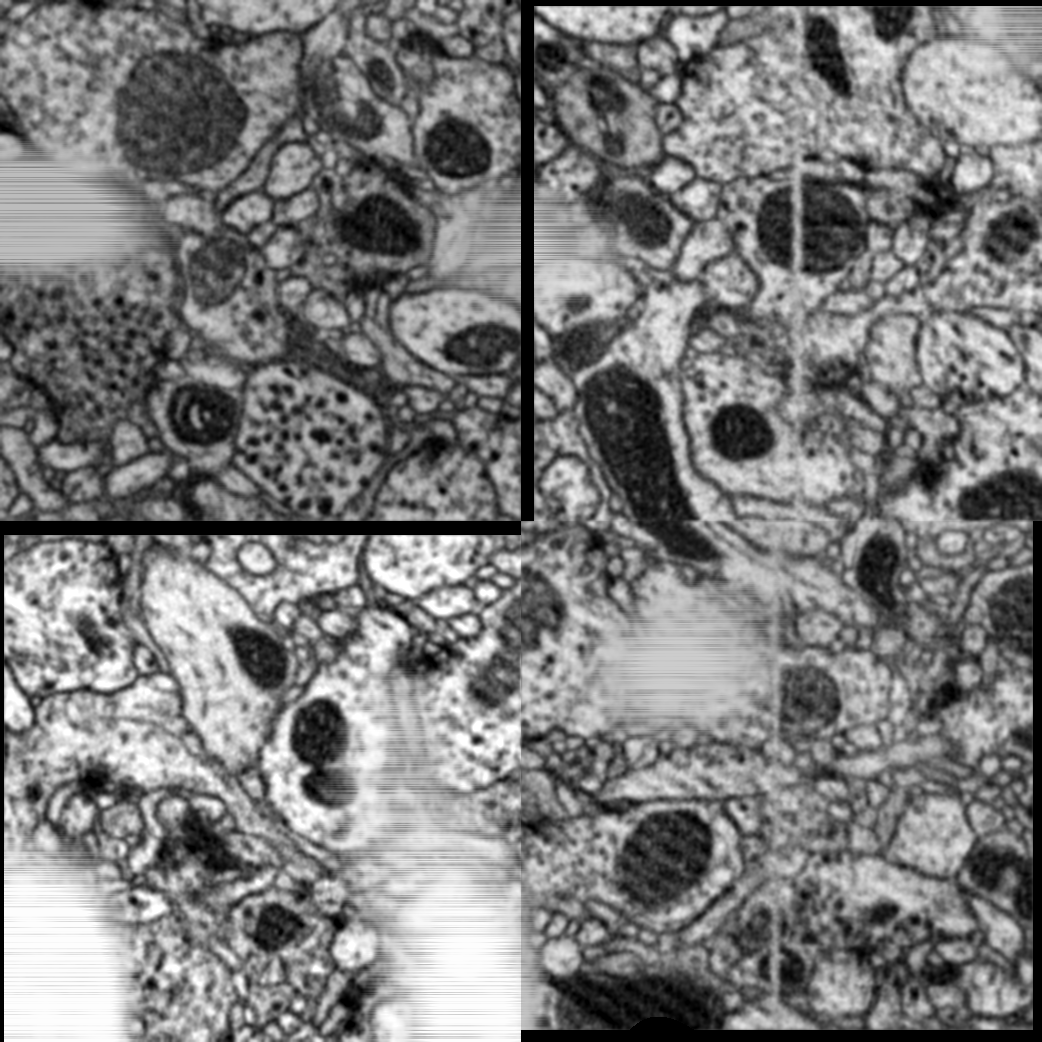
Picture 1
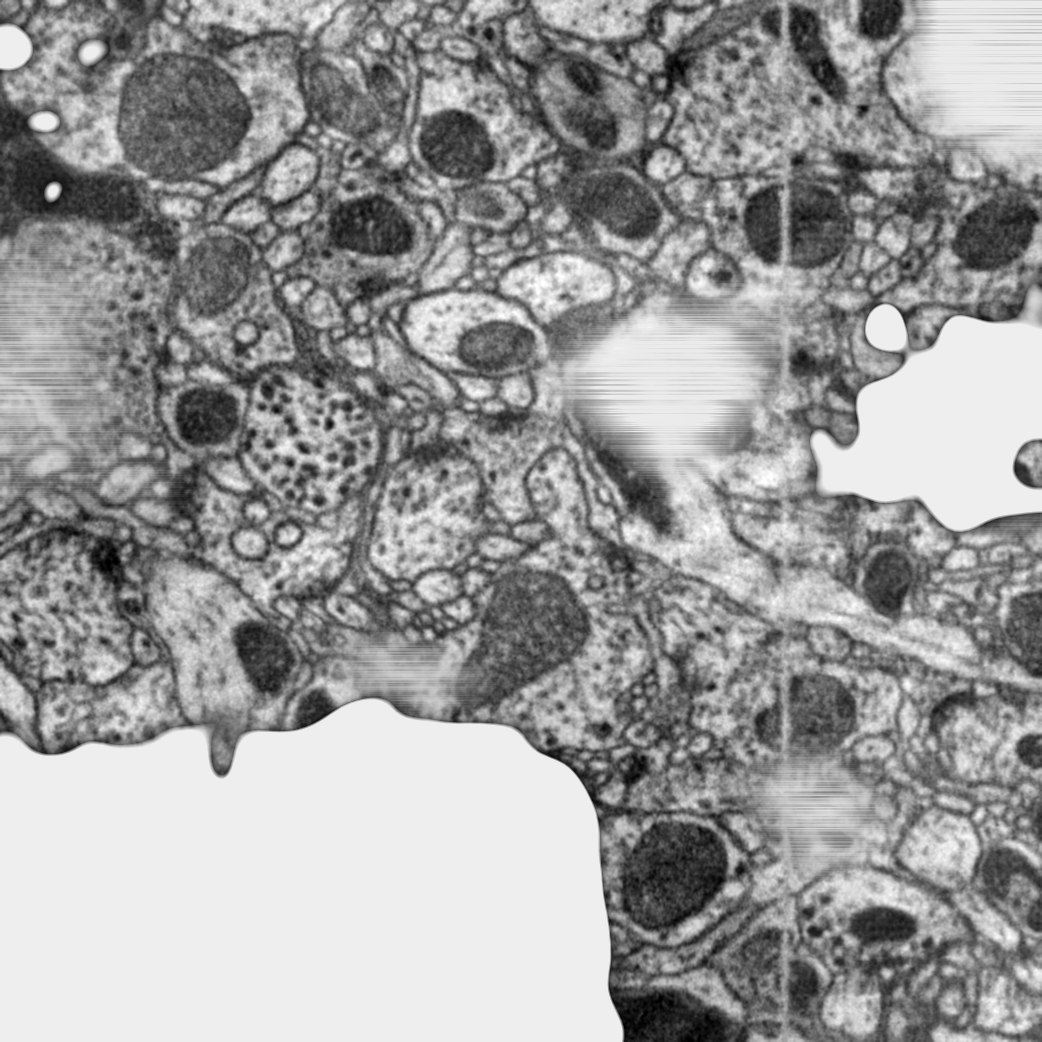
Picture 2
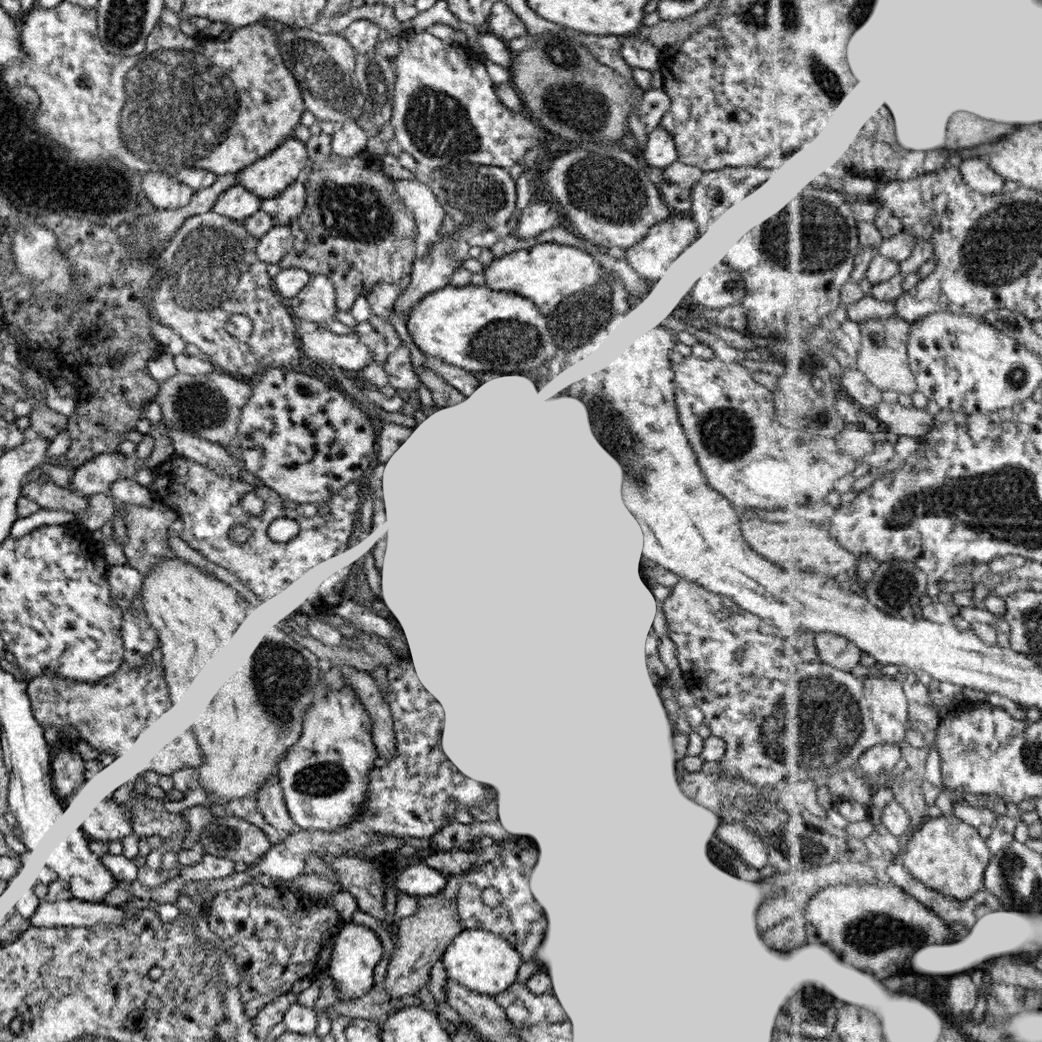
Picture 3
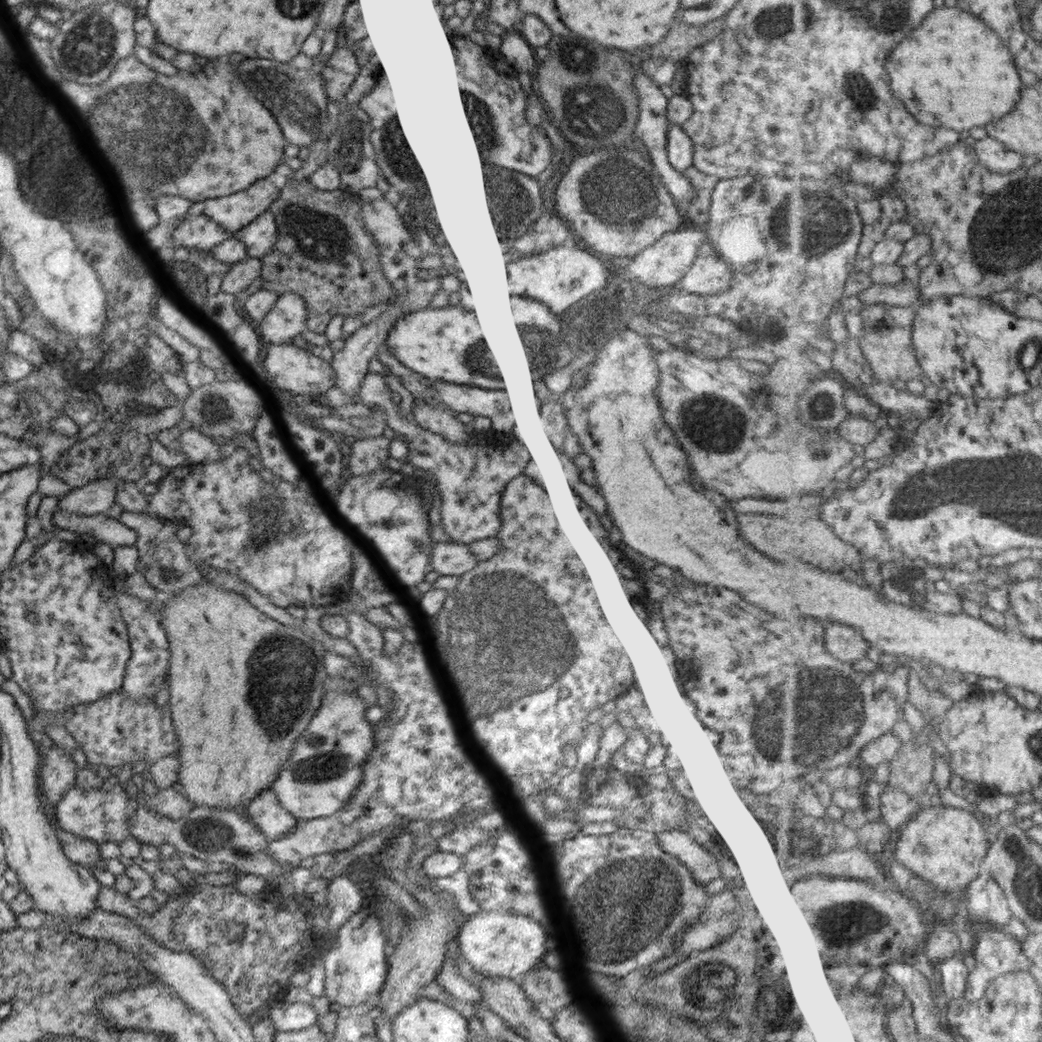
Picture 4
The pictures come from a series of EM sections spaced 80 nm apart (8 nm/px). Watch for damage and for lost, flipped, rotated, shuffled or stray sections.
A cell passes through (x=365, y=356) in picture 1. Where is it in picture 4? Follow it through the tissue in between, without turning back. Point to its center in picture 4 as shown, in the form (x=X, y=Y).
(x=299, y=373)

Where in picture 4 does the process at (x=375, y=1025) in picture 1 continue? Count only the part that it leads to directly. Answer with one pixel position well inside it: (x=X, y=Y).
(x=426, y=1029)

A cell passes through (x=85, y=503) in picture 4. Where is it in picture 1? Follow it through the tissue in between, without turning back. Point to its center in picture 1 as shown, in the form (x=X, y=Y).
(x=121, y=482)

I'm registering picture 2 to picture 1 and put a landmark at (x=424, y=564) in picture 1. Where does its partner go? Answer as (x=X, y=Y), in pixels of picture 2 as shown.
(x=420, y=550)

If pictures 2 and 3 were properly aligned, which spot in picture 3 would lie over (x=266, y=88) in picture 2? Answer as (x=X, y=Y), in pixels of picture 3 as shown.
(x=255, y=76)

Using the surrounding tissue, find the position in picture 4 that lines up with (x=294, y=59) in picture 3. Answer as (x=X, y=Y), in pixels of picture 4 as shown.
(x=266, y=93)

